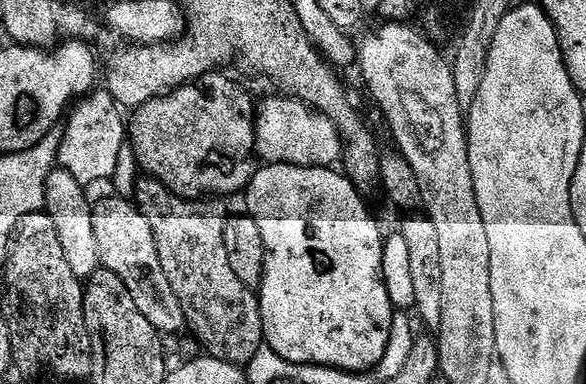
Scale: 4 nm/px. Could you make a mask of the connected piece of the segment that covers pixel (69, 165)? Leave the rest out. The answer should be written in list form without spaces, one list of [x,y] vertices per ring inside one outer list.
[[[106,90],[92,91],[75,105],[77,106],[71,121],[65,124],[57,164],[60,169],[73,174],[79,184],[90,186],[98,180],[109,179],[118,170],[123,148],[125,152],[129,128],[125,123],[124,113]]]

